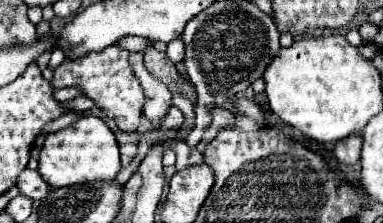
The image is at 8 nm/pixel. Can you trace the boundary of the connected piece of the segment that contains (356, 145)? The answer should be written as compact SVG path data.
M356 134L354 138L346 138L346 142L338 142L338 146L334 146L334 154L344 164L356 164L360 160L360 148L362 136Z

